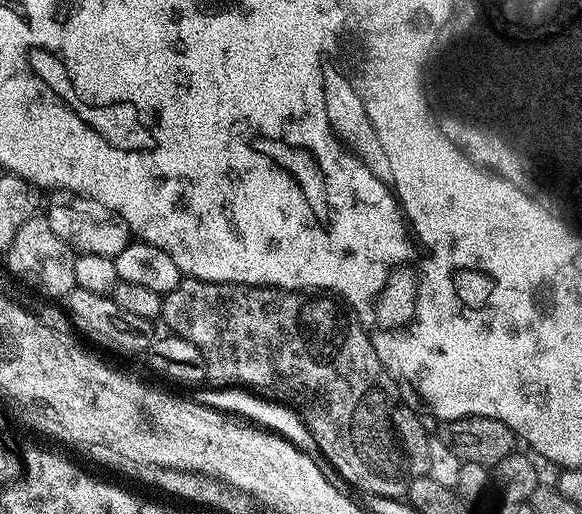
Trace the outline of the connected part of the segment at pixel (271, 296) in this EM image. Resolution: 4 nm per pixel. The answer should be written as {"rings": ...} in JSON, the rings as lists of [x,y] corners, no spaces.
{"rings":[[[181,279],[179,286],[164,296],[164,311],[162,320],[169,324],[175,335],[186,338],[202,354],[208,371],[207,379],[220,386],[239,386],[255,390],[263,399],[271,400],[277,404],[285,404],[293,412],[300,415],[304,425],[310,430],[314,442],[318,442],[318,450],[342,474],[345,485],[353,484],[361,488],[365,494],[373,496],[389,496],[400,498],[407,493],[408,484],[414,482],[419,476],[428,475],[428,441],[430,433],[424,429],[422,421],[416,417],[416,412],[408,404],[400,401],[401,385],[386,370],[386,366],[378,358],[368,332],[361,326],[360,321],[339,299],[328,294],[305,294],[300,290],[287,288],[273,288],[262,284],[215,284],[209,280]]]}

